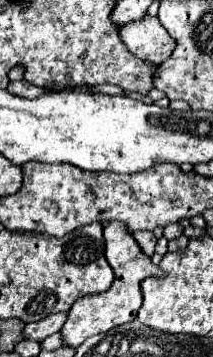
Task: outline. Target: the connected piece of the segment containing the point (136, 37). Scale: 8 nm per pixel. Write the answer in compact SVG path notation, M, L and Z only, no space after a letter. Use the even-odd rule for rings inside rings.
M145 16L121 26L119 38L137 58L143 58L151 64L165 62L175 48L175 40L153 16Z

